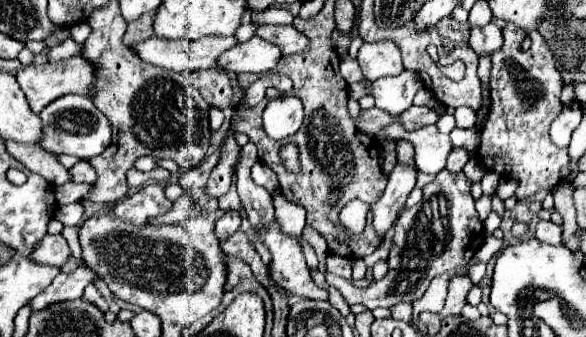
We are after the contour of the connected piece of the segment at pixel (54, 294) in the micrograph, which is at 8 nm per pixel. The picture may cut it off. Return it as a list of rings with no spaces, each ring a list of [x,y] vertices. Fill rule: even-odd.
[[[82,265],[82,267],[78,267],[72,273],[62,273],[60,271],[54,277],[54,281],[38,297],[32,299],[30,307],[34,311],[38,311],[38,309],[44,309],[46,305],[52,305],[54,301],[78,299],[78,297],[82,297],[86,285],[88,283],[94,283],[98,279],[100,279],[100,275],[96,271],[92,271],[88,265]]]

